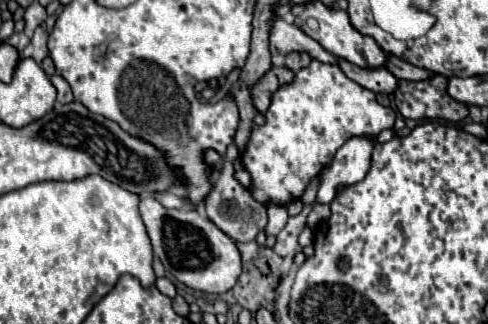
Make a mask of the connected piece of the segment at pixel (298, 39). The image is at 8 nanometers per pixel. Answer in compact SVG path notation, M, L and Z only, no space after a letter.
M273 18L269 44L271 44L272 64L275 67L285 65L285 56L289 52L307 52L313 60L325 64L337 64L337 56L327 52L319 42L301 32L301 28L297 28L295 24L285 24L281 18Z

